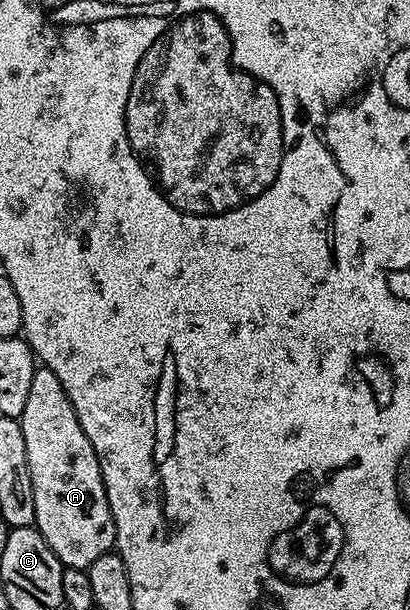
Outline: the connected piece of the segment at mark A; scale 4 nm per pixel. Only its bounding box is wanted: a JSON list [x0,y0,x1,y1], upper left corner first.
[19,368,115,570]

